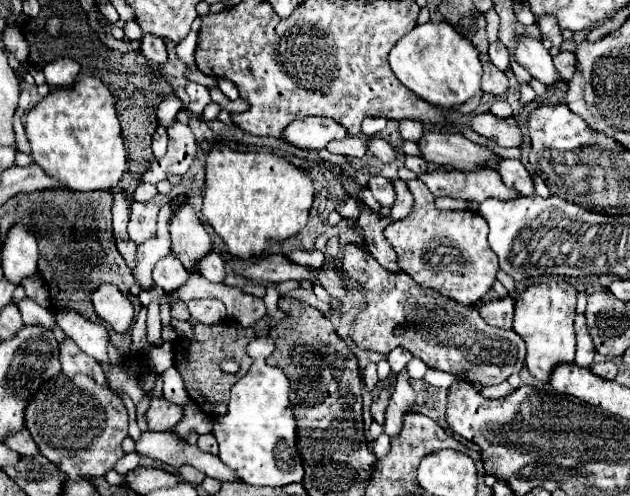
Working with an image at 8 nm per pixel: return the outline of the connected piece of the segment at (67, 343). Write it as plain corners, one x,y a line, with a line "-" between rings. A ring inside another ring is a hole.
66,337
60,343
60,365
62,365
62,373
72,377
76,373
84,373
88,377
92,377
96,383
106,383
104,373
98,365
98,361
90,355
86,355
70,337

